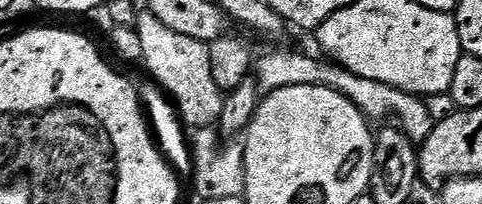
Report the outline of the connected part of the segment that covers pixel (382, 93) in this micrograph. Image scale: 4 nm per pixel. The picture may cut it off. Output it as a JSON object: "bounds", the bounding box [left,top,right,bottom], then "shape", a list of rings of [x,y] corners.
{"bounds":[255,53,435,145],"shape":[[[269,53],[255,61],[255,78],[257,90],[263,95],[277,91],[283,87],[295,87],[301,84],[317,85],[319,87],[335,89],[343,93],[366,118],[376,121],[387,115],[395,115],[399,120],[400,129],[416,145],[425,142],[435,122],[434,115],[431,115],[428,103],[424,98],[412,95],[408,91],[399,90],[397,87],[389,86],[386,83],[371,81],[370,78],[359,78],[357,75],[346,70],[340,64],[322,59],[317,61],[313,57],[307,57],[299,53]]]}

